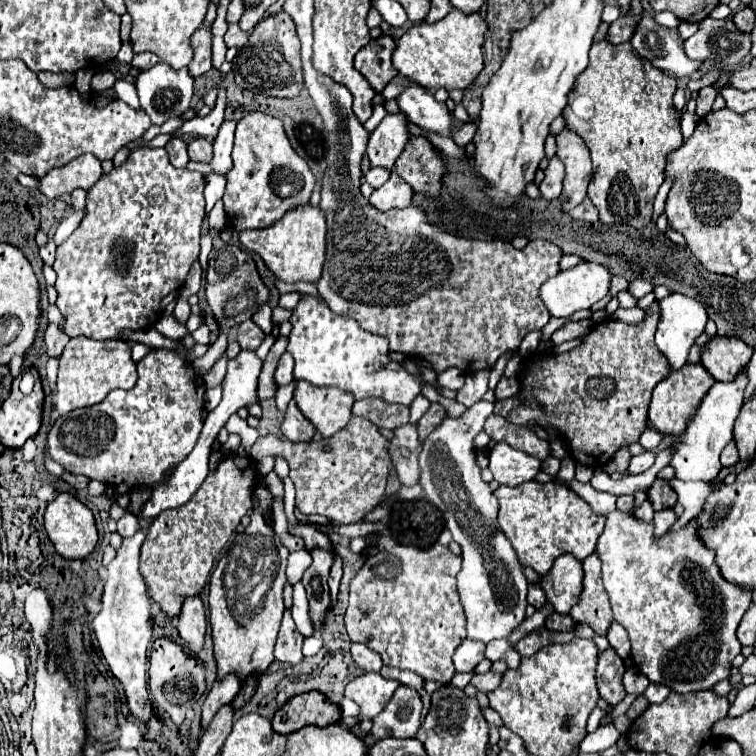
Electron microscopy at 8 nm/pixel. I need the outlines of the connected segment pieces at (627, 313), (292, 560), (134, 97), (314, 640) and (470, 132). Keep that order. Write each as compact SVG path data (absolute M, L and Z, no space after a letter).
M634 307L634 309L618 309L612 319L618 319L618 321L624 321L624 323L636 325L636 323L642 323L646 319L646 311L640 309L640 307Z
M300 549L300 551L290 553L286 573L288 573L288 581L290 581L292 585L302 579L304 571L310 567L310 561L312 561L312 557L310 557L310 553L308 553L306 549Z
M116 80L113 87L117 97L130 105L133 109L140 108L140 102L136 91L135 83L129 83L123 80Z
M314 635L314 637L308 637L306 641L304 641L304 647L302 647L302 653L306 655L306 657L312 657L312 655L316 655L318 653L318 649L322 649L322 635Z
M464 123L462 125L462 129L454 135L454 141L458 143L458 145L468 145L472 139L474 139L474 131L476 131L478 127L476 127L476 123Z

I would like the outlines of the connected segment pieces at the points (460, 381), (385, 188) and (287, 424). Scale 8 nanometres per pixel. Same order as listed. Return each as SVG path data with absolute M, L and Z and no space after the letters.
M450 367L444 373L438 375L438 383L446 389L454 389L458 391L464 385L464 371L460 371L458 367Z
M392 173L390 179L370 195L370 203L380 211L402 209L412 203L412 197L414 197L414 189L410 185L406 185L406 181L402 181L402 177Z
M290 401L288 409L286 409L286 417L282 423L282 433L288 441L310 441L312 435L316 433L314 425L310 425L310 421L302 415L300 409L296 409L298 405L294 405L294 401Z

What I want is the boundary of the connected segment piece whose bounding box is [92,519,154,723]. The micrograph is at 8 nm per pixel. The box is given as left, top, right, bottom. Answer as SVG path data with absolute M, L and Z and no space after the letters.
M140 519L140 529L132 537L124 537L118 555L106 567L106 585L102 595L102 611L92 621L100 651L110 667L110 673L122 683L128 709L140 721L148 721L154 713L147 684L148 643L152 637L152 617L150 617L150 595L146 593L144 577L138 571L140 547L146 539L150 521Z

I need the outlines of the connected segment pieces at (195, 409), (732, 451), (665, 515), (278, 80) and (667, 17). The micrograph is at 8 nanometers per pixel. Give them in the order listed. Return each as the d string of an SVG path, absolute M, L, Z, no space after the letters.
M152 349L142 361L138 361L138 383L130 391L114 389L102 403L94 407L74 409L58 417L52 423L52 429L48 431L48 453L54 461L58 461L64 467L64 471L98 479L104 485L162 485L170 479L170 475L186 459L186 455L192 453L200 437L204 391L204 379L192 367L192 363L180 359L170 349Z
M732 439L730 445L726 445L726 449L722 451L722 465L724 467L732 467L736 465L740 459L738 459L738 449L736 449L736 441Z
M664 509L654 513L654 525L656 525L656 535L664 535L674 523L676 523L676 513L674 509Z
M284 11L262 19L254 27L246 47L238 51L238 55L234 57L234 67L232 67L238 87L248 89L252 93L270 95L270 97L296 97L304 89L300 41L296 35L294 21Z
M662 11L662 13L656 13L654 19L659 25L668 27L670 29L677 28L681 22L674 15L674 13L670 13L670 11Z

